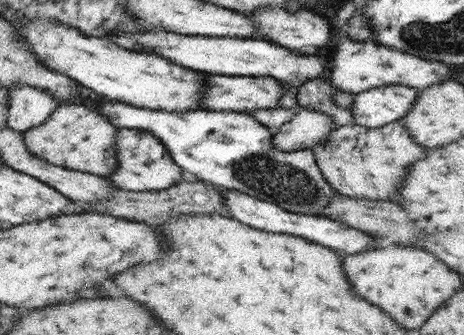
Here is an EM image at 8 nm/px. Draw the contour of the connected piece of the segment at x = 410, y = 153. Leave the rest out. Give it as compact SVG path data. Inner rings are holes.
M394 121L384 127L370 128L354 122L334 127L326 139L314 145L316 164L326 182L340 195L372 200L392 200L400 186L400 174L414 158L424 156L424 148L414 146L409 129L402 121Z

